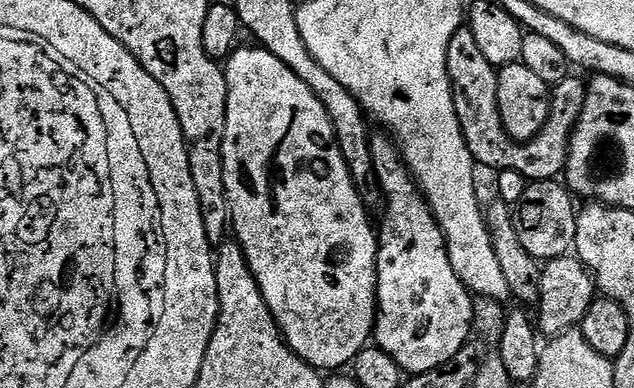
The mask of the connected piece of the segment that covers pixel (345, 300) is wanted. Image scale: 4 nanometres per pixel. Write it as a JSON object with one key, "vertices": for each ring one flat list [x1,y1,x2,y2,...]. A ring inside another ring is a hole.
{"vertices":[[251,46,252,48,237,47,232,55,226,61,226,75,228,78,228,105,226,106,226,126,224,127,224,141,222,142,222,162,224,163,224,181,226,182,226,194,228,195,228,210,230,213,230,228,234,233,235,243,239,244,240,249,246,254,246,262,250,266,250,270,254,274,254,278,258,282,258,286,262,290,262,298,266,298,266,306,270,310,270,314,276,320,276,325,280,327,280,335,292,348,294,354,298,354,298,358,302,358,310,367,317,370,325,370,324,368,332,368,328,370,344,370,344,368,355,361,356,356,362,349,369,347,370,341,374,336,376,327,376,250,378,247,378,232,368,221,369,209,364,203,364,199,360,196,359,190,356,189,356,183,352,181,350,170,346,166,346,158,342,158,342,150,338,146,338,138,334,126,330,122,330,114,326,114,326,106,322,106,322,102,318,102,318,98,314,94,314,90,310,90,306,86,306,82,302,82,302,78,298,78,298,74,294,74,294,70,290,70,290,66,286,66,286,62,274,58,274,54,270,54,270,50,259,46],[336,248,348,248,344,252,341,260,332,261,332,255,335,254]]}

